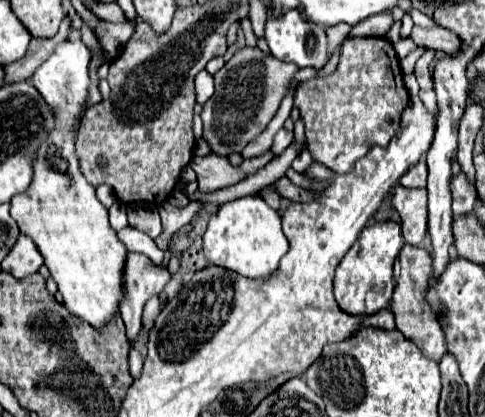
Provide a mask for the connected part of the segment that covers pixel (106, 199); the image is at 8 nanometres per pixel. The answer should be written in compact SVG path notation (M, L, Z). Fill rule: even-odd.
M102 184L96 188L96 196L107 209L117 200L112 188L106 184Z

